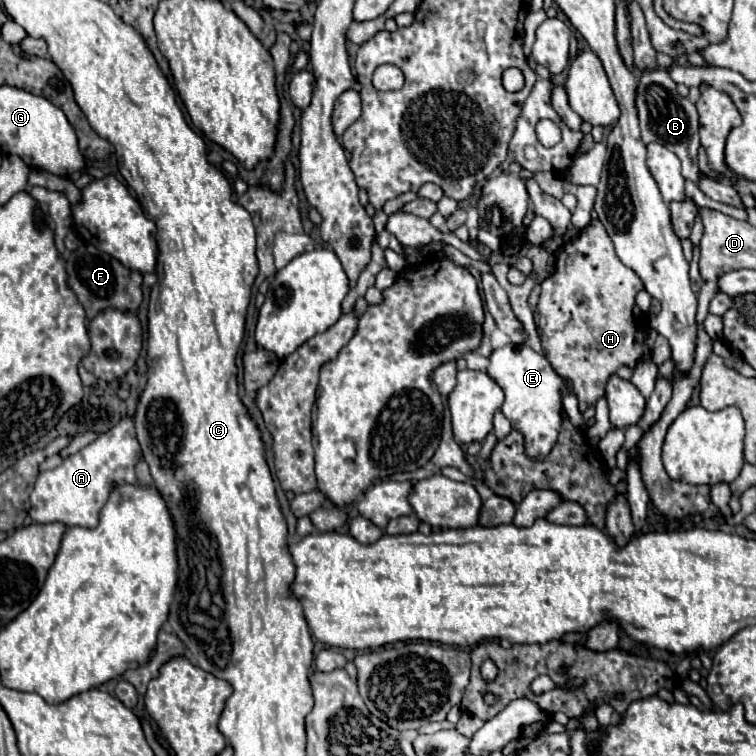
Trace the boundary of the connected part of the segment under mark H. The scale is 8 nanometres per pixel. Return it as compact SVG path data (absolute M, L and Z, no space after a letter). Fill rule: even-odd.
M592 220L580 230L576 238L560 248L560 254L554 262L554 272L546 280L542 280L540 288L542 294L534 310L534 322L544 354L550 360L552 368L572 384L580 412L584 412L588 406L594 406L600 396L604 396L604 386L608 378L620 366L634 368L642 358L642 344L648 330L648 320L644 312L638 312L634 298L640 290L644 290L644 284L632 268L624 266L618 260L612 240L606 234L602 222Z

